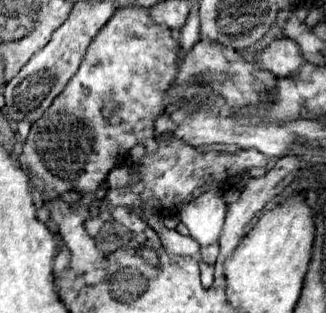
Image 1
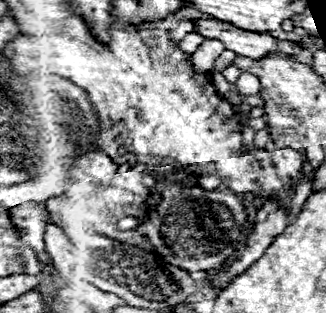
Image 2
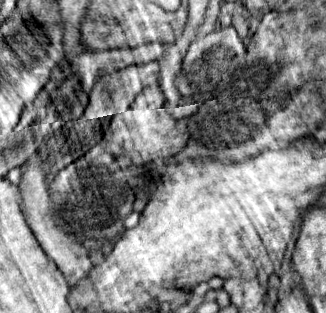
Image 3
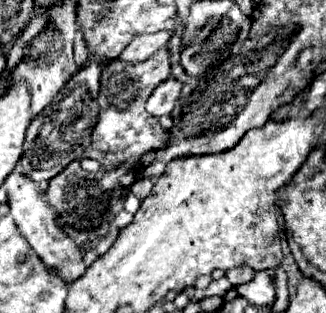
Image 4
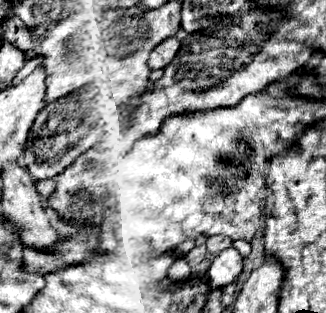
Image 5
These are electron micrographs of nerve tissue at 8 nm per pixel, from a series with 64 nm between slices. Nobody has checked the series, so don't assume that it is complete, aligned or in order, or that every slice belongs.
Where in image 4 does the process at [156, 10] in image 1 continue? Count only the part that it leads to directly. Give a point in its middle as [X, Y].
[162, 102]

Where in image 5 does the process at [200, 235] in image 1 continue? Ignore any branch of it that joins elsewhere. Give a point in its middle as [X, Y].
[227, 269]

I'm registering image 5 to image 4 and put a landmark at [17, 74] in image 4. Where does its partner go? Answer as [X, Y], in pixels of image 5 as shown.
[32, 72]

